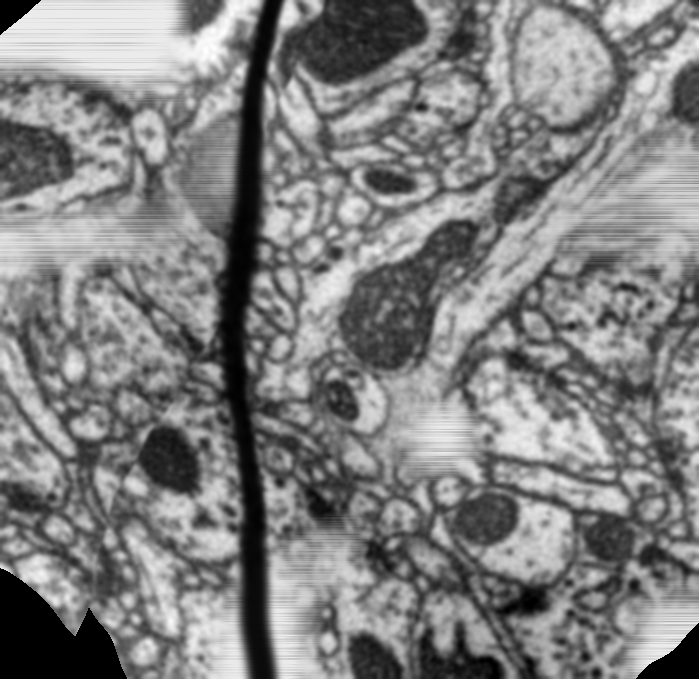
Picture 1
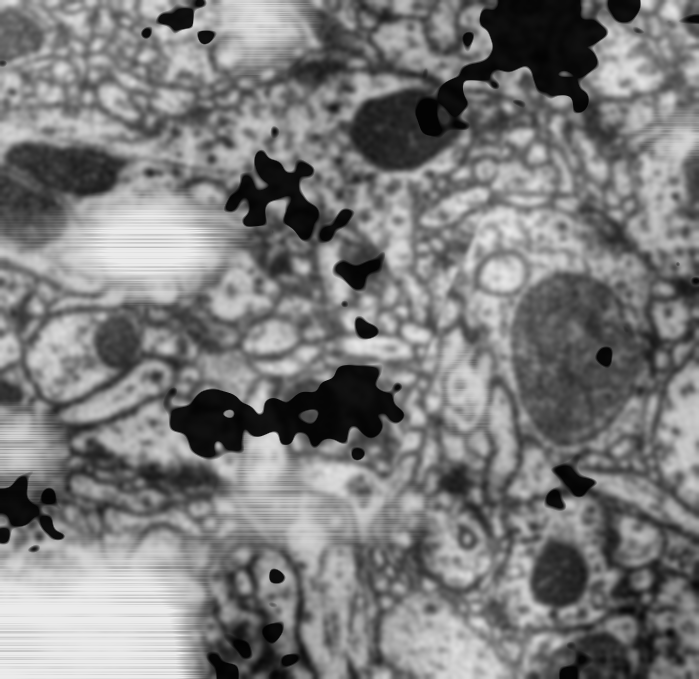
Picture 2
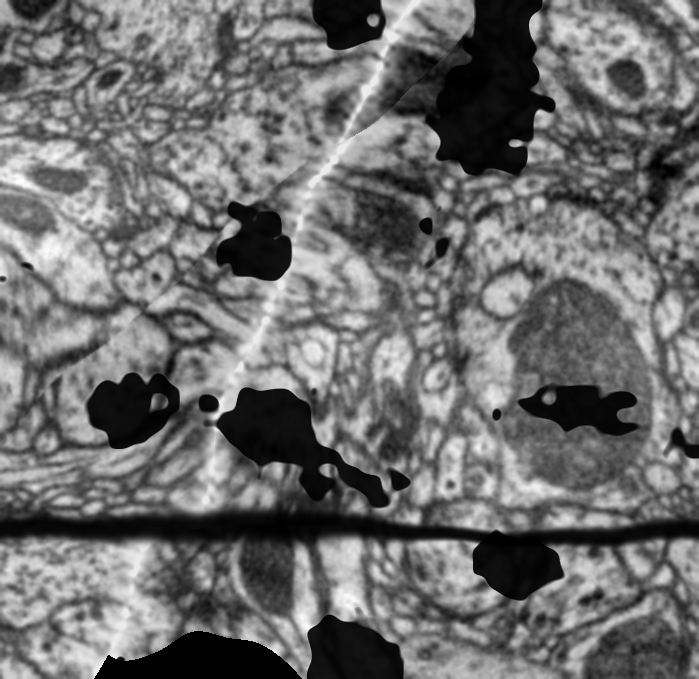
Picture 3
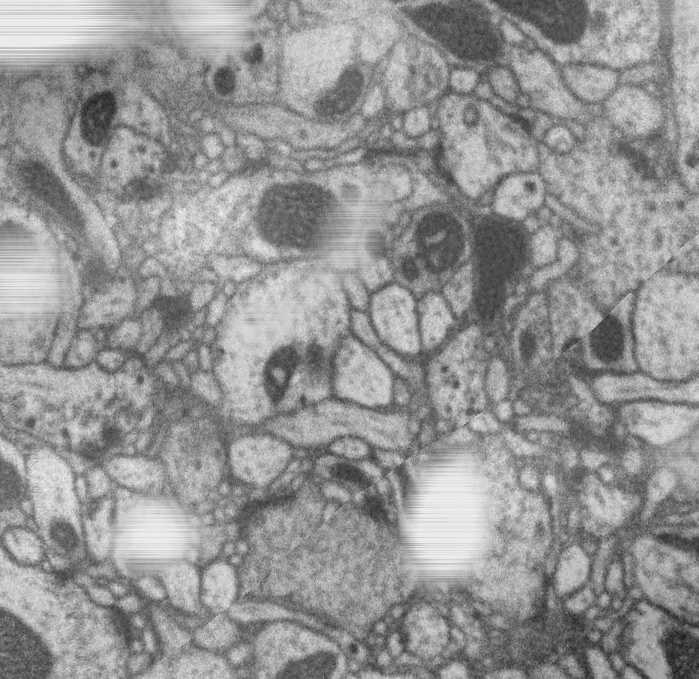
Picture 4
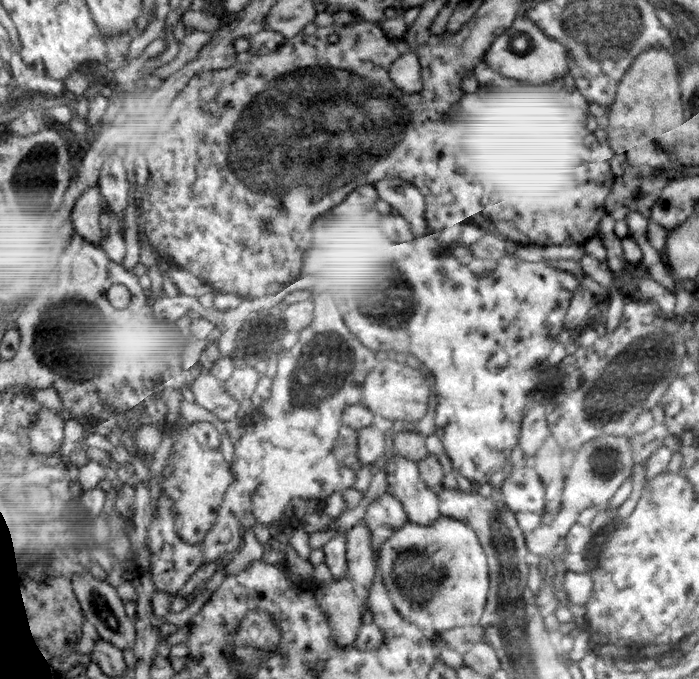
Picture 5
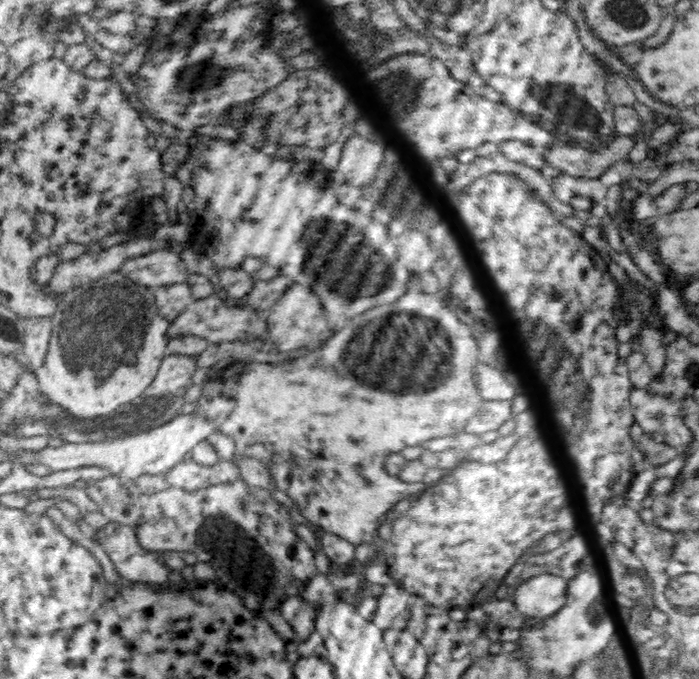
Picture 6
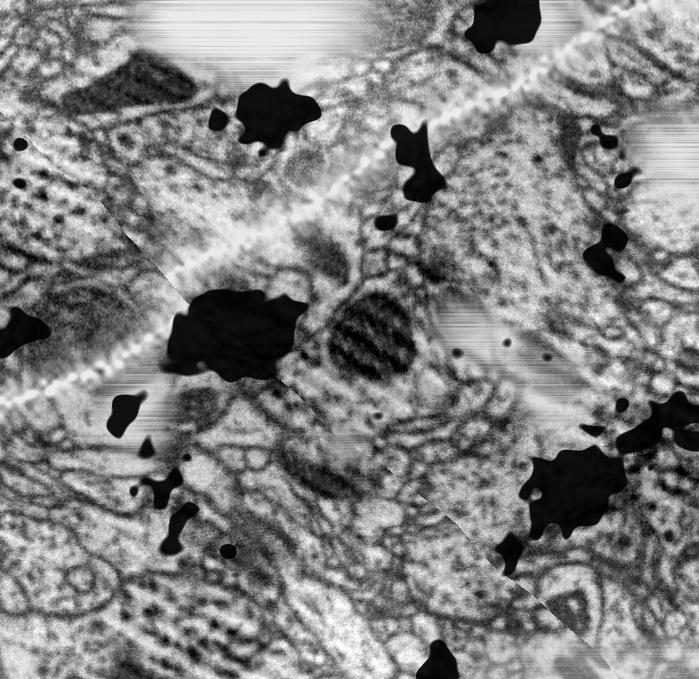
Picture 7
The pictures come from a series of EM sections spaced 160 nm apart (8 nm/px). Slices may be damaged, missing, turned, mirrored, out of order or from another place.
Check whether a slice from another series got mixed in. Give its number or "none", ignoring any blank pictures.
4

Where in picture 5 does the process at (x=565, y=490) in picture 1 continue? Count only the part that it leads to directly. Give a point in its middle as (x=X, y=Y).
(x=404, y=480)

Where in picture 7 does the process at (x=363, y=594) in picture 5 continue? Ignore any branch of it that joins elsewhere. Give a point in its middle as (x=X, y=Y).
(x=156, y=290)

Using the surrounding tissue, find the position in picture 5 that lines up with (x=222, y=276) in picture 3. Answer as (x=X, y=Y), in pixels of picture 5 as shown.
(x=331, y=471)

